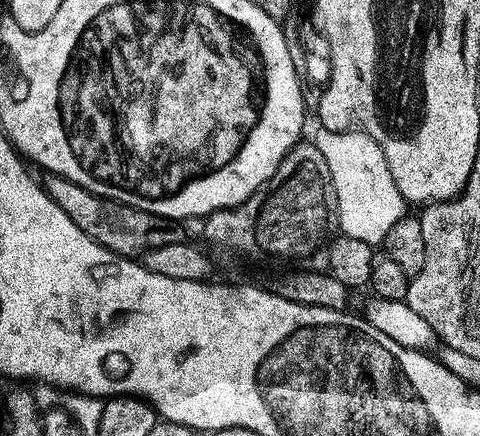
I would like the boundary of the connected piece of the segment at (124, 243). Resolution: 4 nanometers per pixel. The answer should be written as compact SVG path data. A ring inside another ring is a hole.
M48 176L45 181L47 194L101 247L105 247L118 257L128 259L146 258L149 251L155 251L161 247L173 247L173 243L187 241L189 235L183 229L184 226L178 221L170 221L164 217L153 215L149 211L134 209L123 205L120 201L108 201L106 197L98 197L87 189L82 189L77 183L73 183L64 177Z

